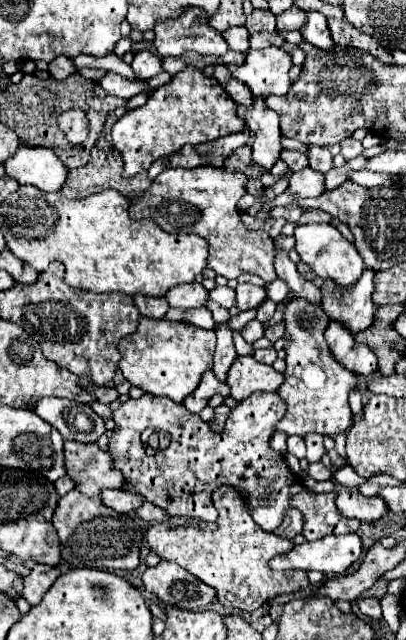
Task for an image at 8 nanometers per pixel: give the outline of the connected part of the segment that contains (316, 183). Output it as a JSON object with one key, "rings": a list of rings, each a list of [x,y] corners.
{"rings":[[[302,169],[302,171],[296,171],[290,175],[290,187],[278,195],[278,199],[274,199],[272,203],[264,205],[262,207],[262,213],[258,211],[258,219],[266,219],[268,217],[268,211],[274,207],[274,205],[290,205],[294,199],[300,199],[300,197],[318,197],[324,193],[324,175],[318,173],[316,169]]]}

